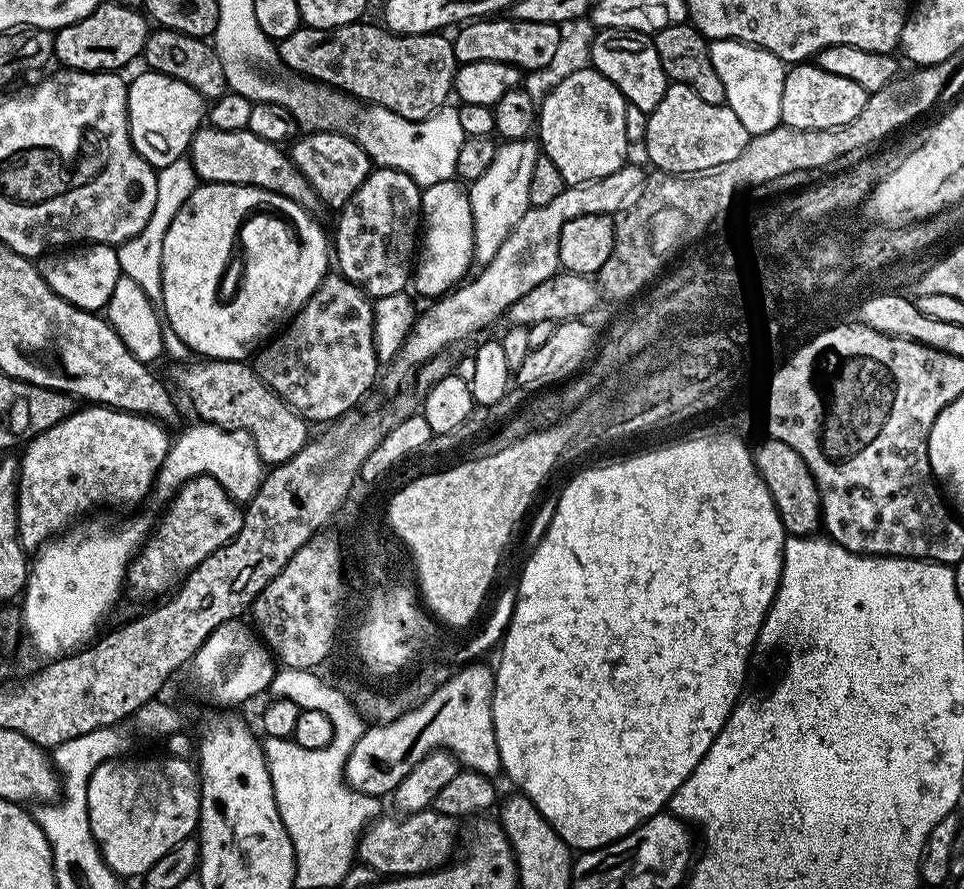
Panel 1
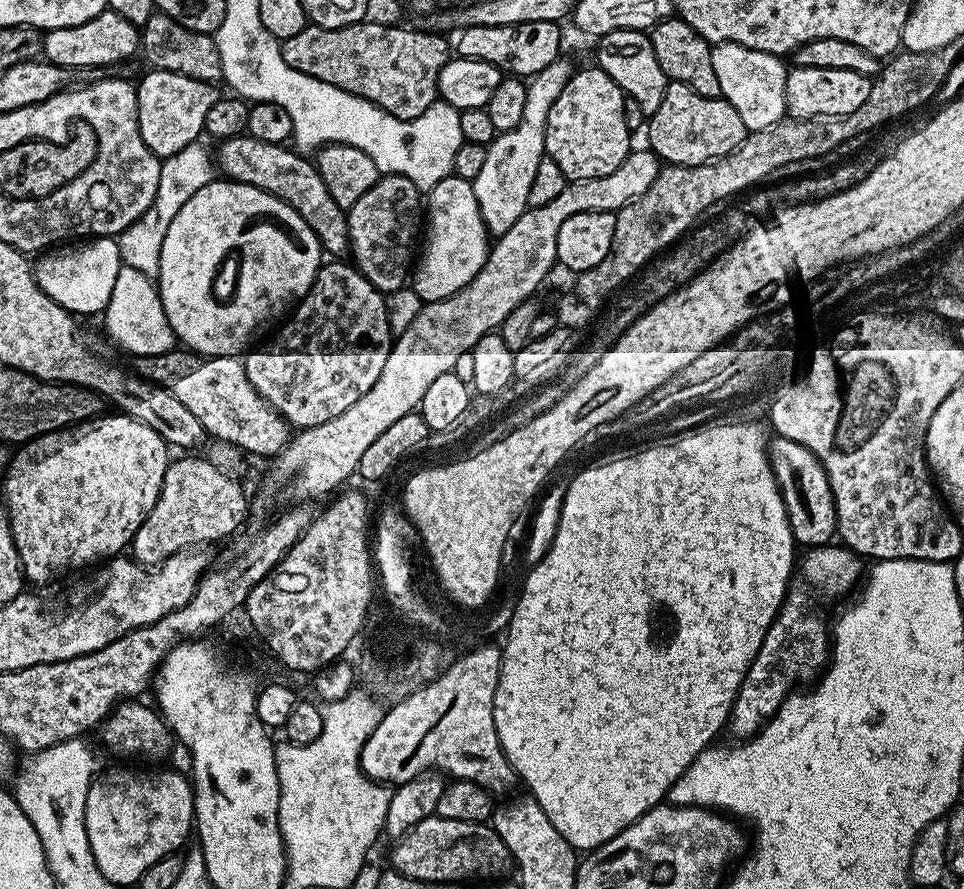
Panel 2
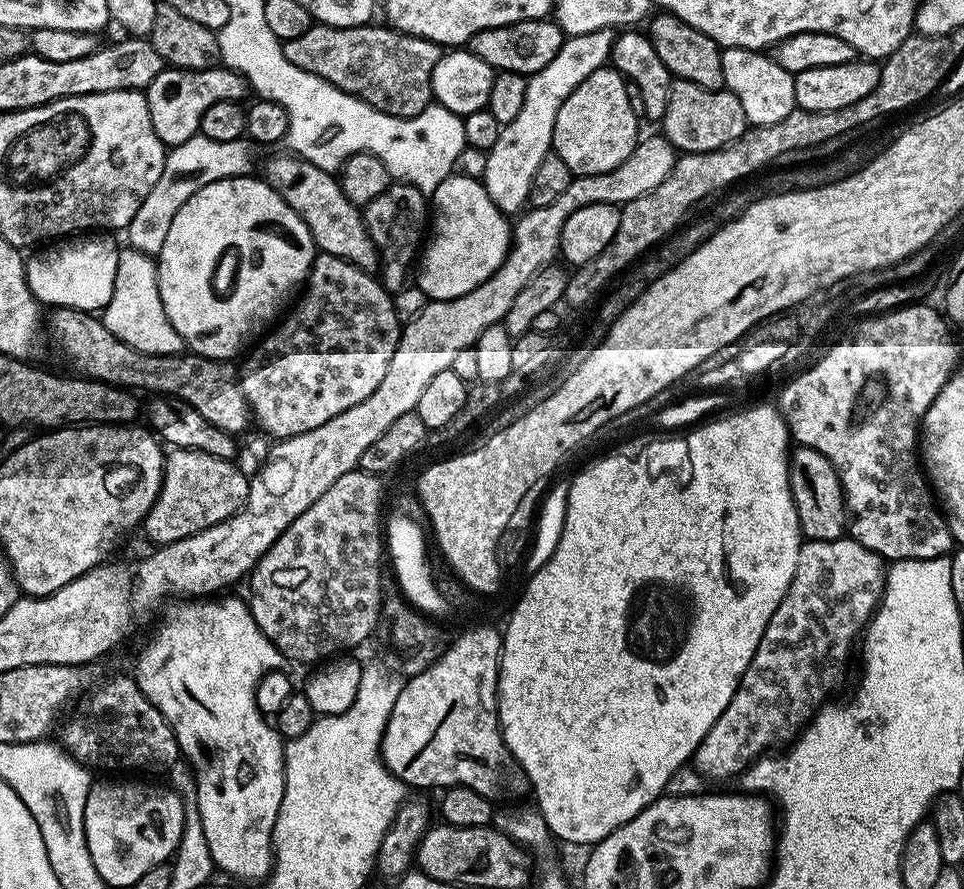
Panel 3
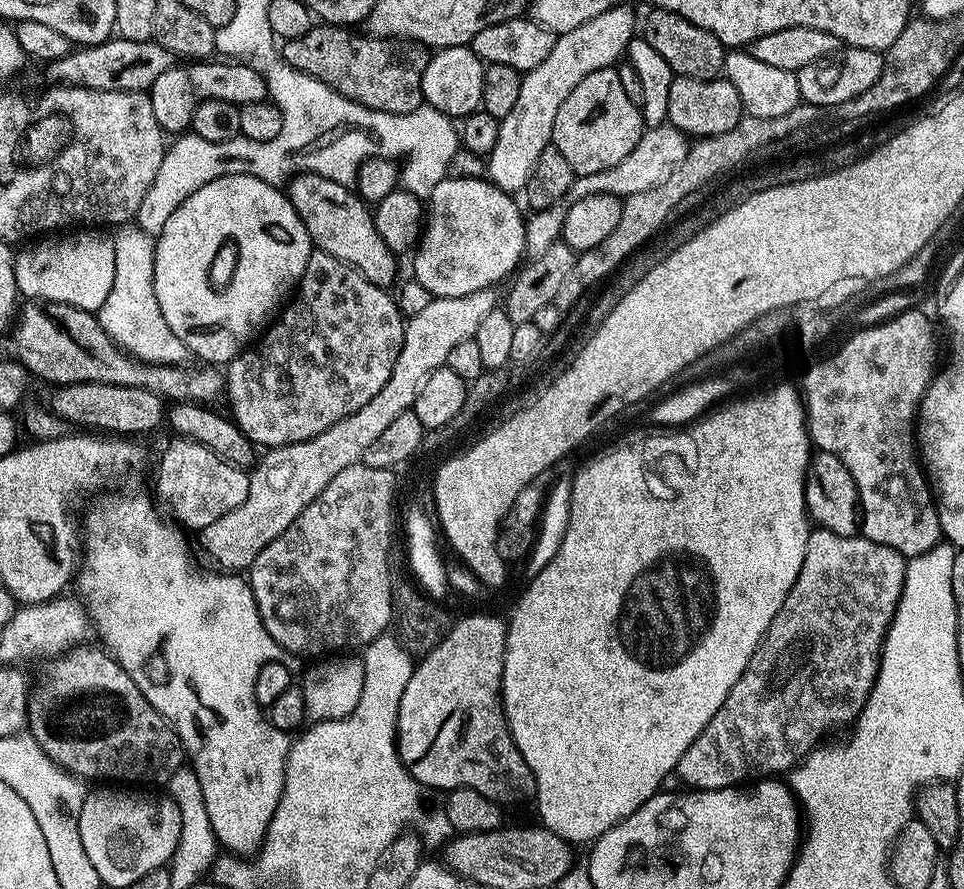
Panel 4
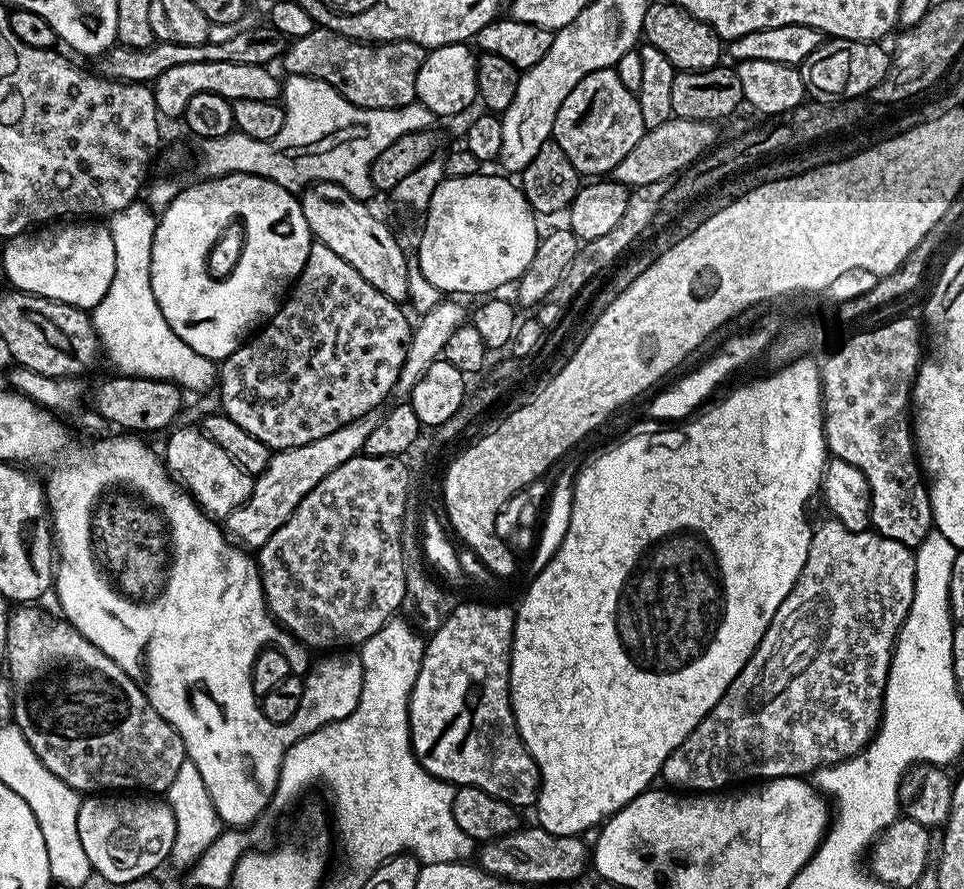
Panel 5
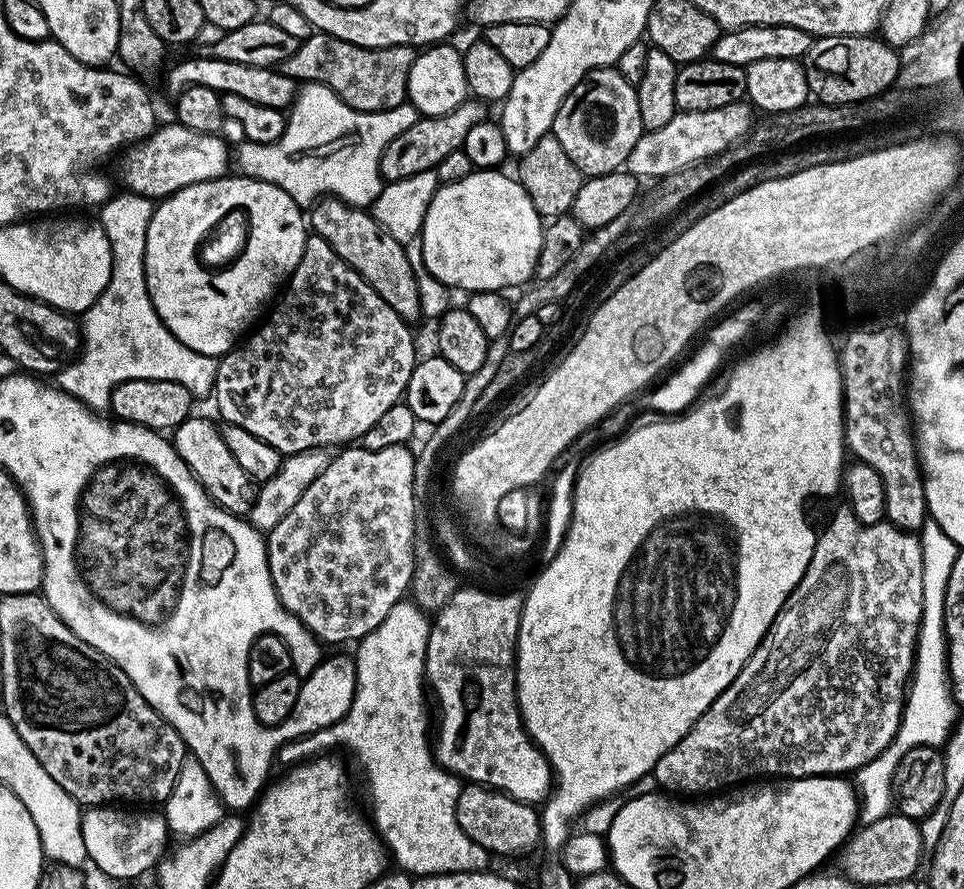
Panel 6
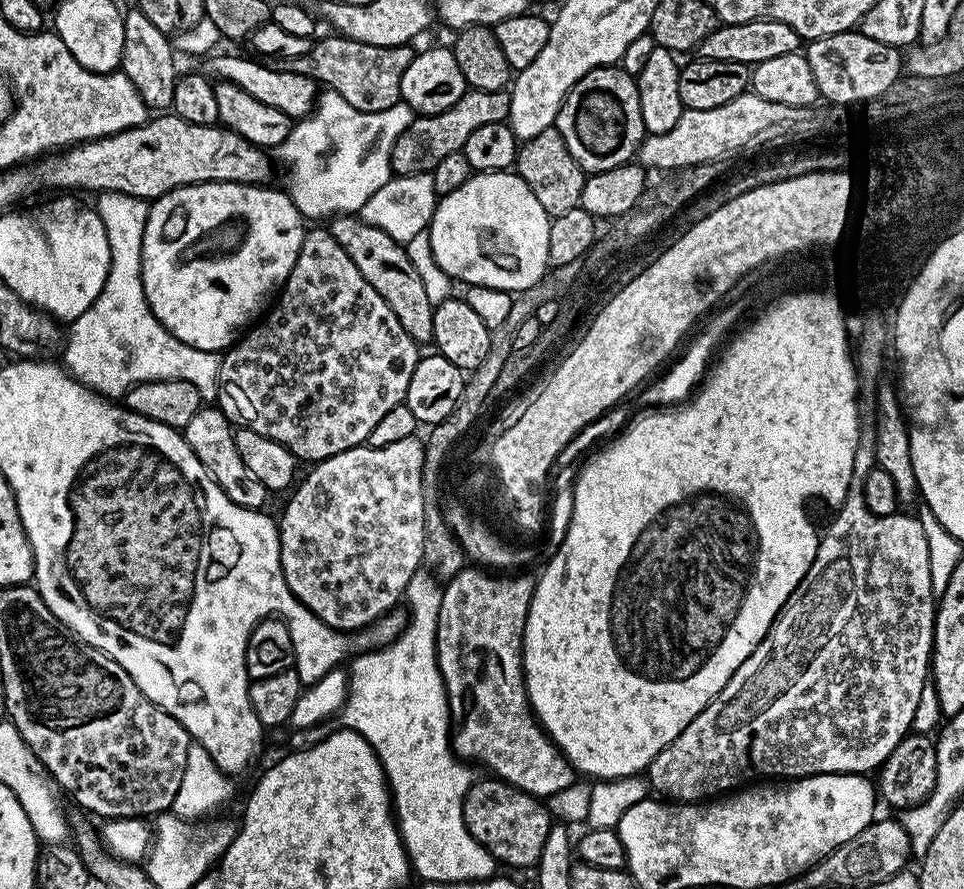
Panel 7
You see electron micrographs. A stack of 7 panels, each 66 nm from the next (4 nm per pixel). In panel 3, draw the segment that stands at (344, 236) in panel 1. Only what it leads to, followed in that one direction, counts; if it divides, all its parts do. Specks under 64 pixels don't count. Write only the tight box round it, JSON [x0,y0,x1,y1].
[362,182,430,294]

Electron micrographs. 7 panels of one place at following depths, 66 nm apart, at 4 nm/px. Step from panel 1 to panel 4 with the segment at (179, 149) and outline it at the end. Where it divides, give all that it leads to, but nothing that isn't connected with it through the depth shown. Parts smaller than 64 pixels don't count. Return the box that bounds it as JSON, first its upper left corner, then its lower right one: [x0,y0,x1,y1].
[150,59,268,134]

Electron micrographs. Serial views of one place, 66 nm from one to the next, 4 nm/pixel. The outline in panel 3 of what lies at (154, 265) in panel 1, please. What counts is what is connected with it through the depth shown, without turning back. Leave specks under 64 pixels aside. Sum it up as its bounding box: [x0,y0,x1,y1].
[126,134,253,258]

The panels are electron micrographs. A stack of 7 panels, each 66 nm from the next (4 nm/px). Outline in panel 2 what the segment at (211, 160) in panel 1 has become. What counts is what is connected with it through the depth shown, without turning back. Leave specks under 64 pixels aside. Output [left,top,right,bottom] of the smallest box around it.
[218,134,349,253]

